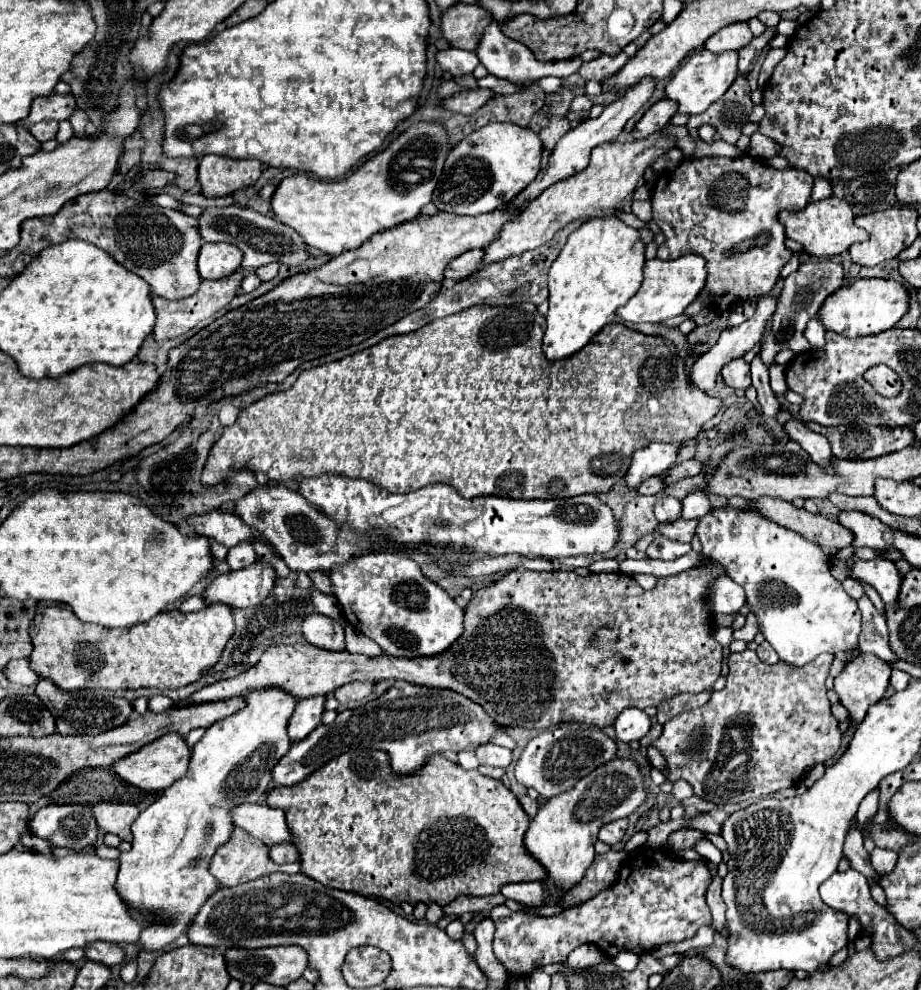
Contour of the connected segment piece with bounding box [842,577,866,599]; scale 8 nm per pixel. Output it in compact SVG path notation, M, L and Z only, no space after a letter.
M848 577L848 579L846 579L842 585L844 585L846 593L848 593L852 599L860 599L862 595L866 595L864 587L862 587L862 585L860 585L856 579L850 579L850 577Z

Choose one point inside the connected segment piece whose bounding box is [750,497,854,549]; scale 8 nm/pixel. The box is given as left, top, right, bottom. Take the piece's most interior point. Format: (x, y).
(827, 532)

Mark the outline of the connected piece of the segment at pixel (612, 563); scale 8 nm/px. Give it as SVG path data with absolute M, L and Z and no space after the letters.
M600 559L590 565L592 573L618 573L618 561L616 559Z

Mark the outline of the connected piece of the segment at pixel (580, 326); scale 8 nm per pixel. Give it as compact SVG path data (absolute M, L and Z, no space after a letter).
M616 217L584 221L568 237L548 271L550 309L542 345L548 361L564 361L578 353L608 323L608 317L636 295L642 283L644 261L644 243L638 231Z

